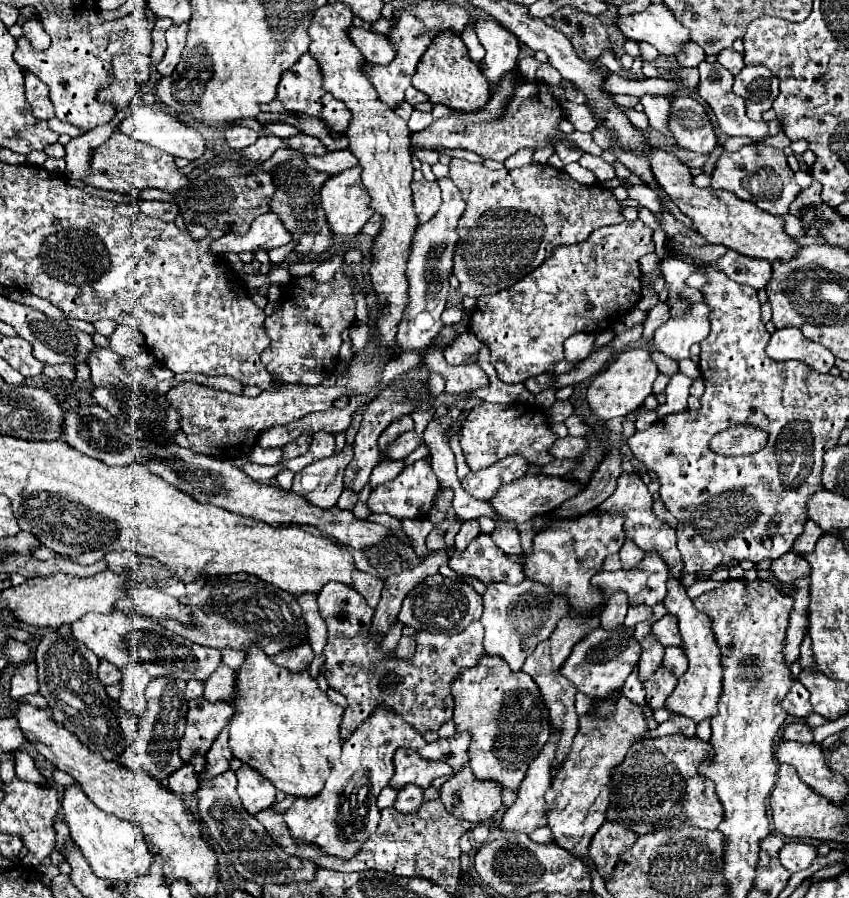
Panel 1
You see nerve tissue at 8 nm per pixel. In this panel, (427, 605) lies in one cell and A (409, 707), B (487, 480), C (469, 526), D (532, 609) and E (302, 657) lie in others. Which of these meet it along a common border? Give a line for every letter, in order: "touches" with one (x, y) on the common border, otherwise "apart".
A: touches (447, 633)
B: apart
C: apart
D: touches (482, 609)
E: apart

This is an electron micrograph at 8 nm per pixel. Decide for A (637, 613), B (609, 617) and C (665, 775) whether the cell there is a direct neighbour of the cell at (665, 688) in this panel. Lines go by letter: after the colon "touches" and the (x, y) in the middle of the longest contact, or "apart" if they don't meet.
A: apart
B: apart
C: apart

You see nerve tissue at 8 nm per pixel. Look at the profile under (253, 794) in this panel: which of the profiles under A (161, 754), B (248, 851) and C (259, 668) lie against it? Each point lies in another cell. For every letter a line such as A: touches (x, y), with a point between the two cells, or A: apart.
A: apart
B: touches (240, 797)
C: touches (261, 775)

